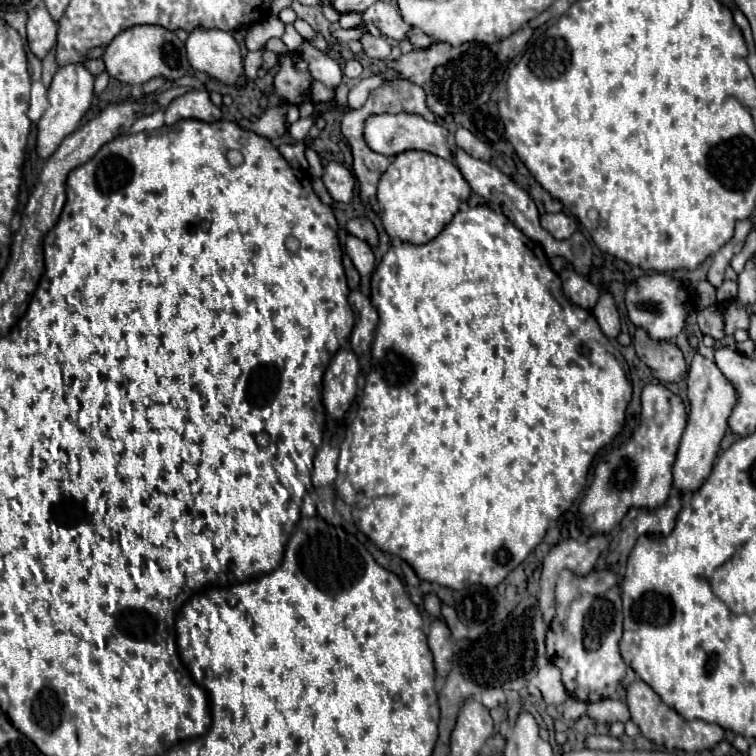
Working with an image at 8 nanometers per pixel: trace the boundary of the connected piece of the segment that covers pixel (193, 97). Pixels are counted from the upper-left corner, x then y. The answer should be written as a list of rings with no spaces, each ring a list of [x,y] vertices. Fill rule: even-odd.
[[[196,90],[188,92],[184,96],[178,96],[170,102],[170,106],[164,112],[166,124],[172,126],[182,118],[196,118],[204,122],[216,122],[222,118],[222,112],[216,104],[212,104],[210,96],[206,90]]]

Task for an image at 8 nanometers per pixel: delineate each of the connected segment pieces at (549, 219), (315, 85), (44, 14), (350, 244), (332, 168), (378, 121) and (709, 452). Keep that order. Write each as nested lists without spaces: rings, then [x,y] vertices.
[[[544,214],[542,216],[542,228],[548,230],[556,240],[566,240],[576,232],[576,224],[564,214]]]
[[[314,80],[312,82],[312,100],[318,102],[318,100],[330,100],[330,98],[334,98],[334,90],[330,90],[324,84],[320,84],[318,80]]]
[[[44,4],[36,6],[28,18],[28,46],[38,56],[44,58],[56,44],[56,22]]]
[[[348,236],[346,254],[354,262],[360,276],[370,276],[372,274],[372,270],[374,270],[374,254],[372,254],[372,250],[370,250],[370,246],[366,242],[358,240],[356,236]]]
[[[328,162],[324,166],[324,176],[322,176],[330,196],[336,202],[350,202],[354,194],[354,176],[340,164],[340,162]]]
[[[380,114],[370,116],[366,130],[364,130],[366,142],[374,152],[380,152],[384,156],[396,156],[406,150],[424,150],[430,154],[436,154],[440,158],[454,158],[454,146],[448,140],[448,130],[436,122],[424,120],[420,114]]]
[[[690,337],[689,344],[695,351],[690,370],[688,370],[688,400],[690,400],[690,414],[688,414],[688,426],[682,434],[680,448],[674,462],[674,486],[682,492],[694,492],[700,488],[700,484],[706,480],[708,472],[712,470],[714,458],[718,454],[720,442],[728,430],[728,418],[736,406],[738,390],[730,384],[730,380],[716,368],[712,362],[698,352],[698,339]]]

